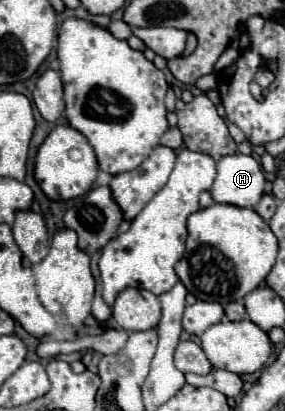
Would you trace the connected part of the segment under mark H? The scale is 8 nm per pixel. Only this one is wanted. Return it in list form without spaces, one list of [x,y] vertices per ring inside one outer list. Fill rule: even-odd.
[[[245,154],[223,156],[217,162],[217,178],[211,186],[215,202],[239,208],[255,208],[263,196],[263,166]]]

